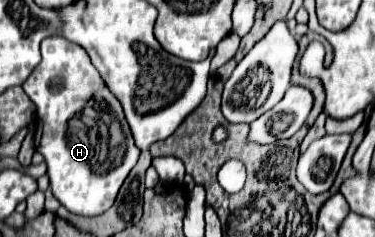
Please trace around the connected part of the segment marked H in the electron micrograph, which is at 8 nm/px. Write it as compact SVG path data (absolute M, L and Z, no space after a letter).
M45 38L41 56L41 64L23 82L25 94L37 108L35 150L47 162L49 186L61 206L77 216L99 216L113 206L141 151L133 144L119 100L107 90L81 46L65 38Z

